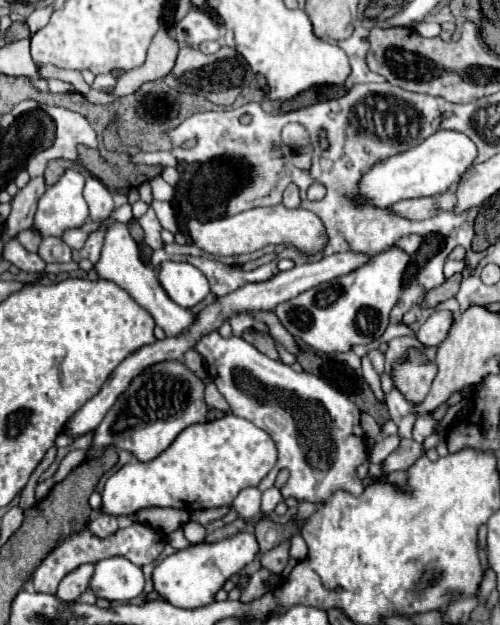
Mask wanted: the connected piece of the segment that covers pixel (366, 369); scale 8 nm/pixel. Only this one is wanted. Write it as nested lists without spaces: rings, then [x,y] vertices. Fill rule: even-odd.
[[[363,356],[363,358],[361,358],[361,364],[363,364],[363,378],[367,380],[369,388],[373,390],[373,394],[377,396],[377,400],[383,400],[385,396],[383,396],[383,390],[381,390],[381,386],[379,386],[379,374],[375,372],[371,360],[369,360],[367,356]]]

